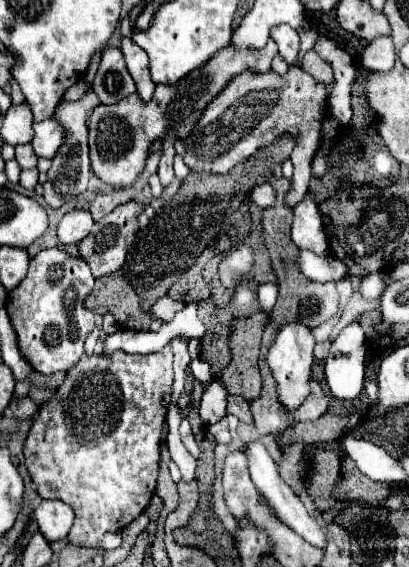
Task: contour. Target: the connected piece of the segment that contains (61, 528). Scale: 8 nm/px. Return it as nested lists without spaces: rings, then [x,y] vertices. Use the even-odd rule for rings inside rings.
[[[41,500],[35,508],[35,522],[39,524],[39,532],[49,540],[61,540],[69,534],[73,526],[73,510],[61,500]]]

